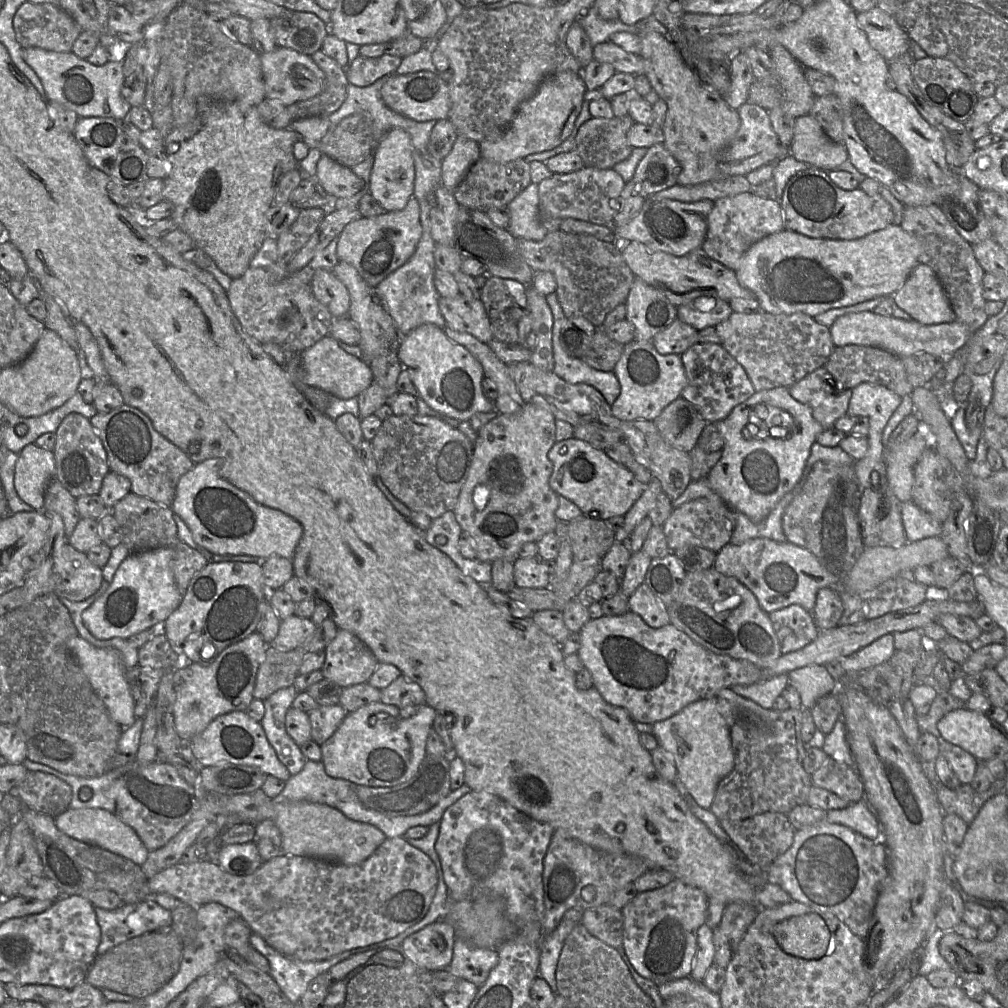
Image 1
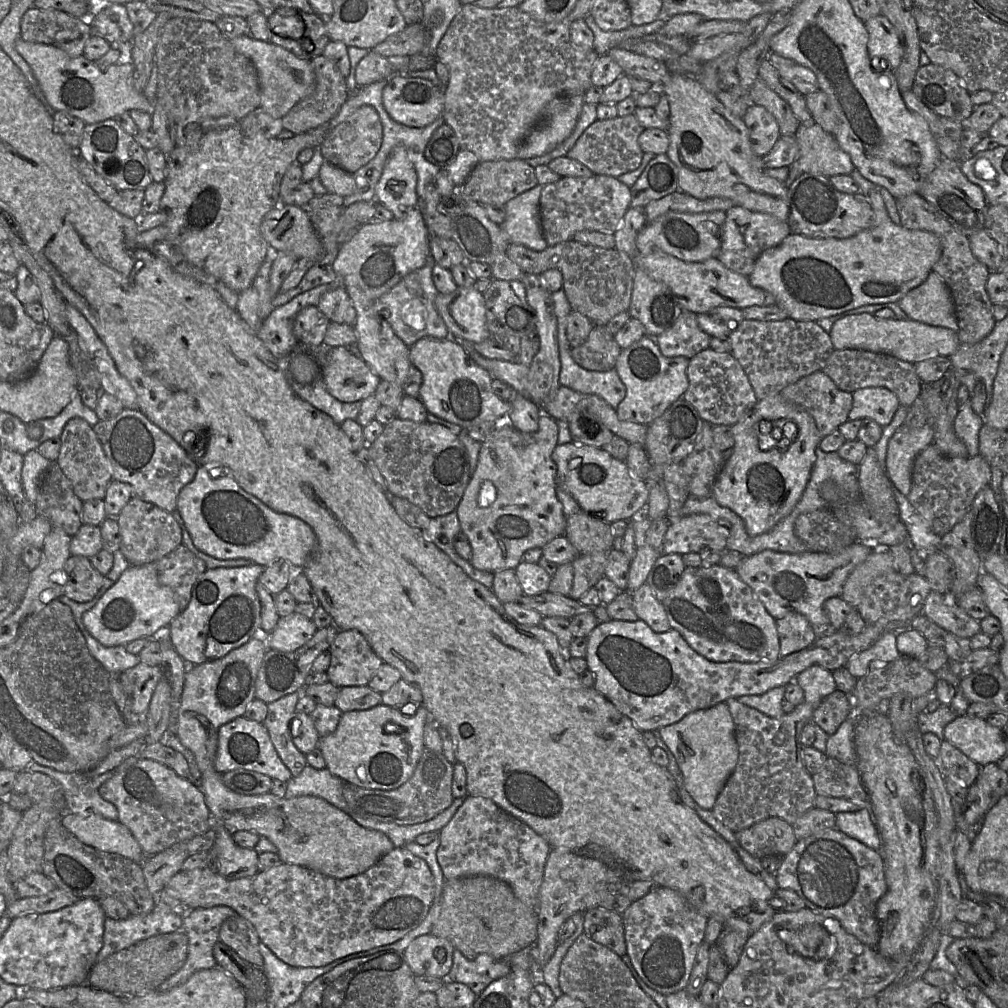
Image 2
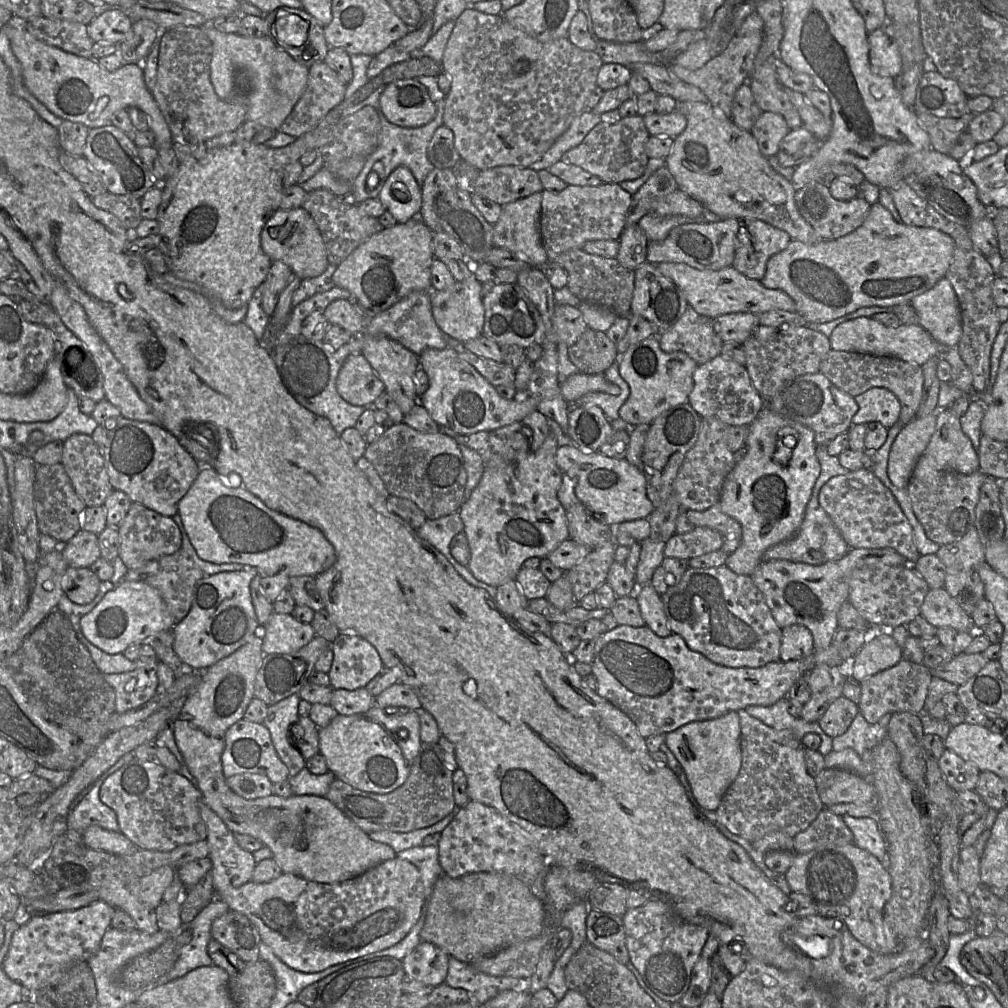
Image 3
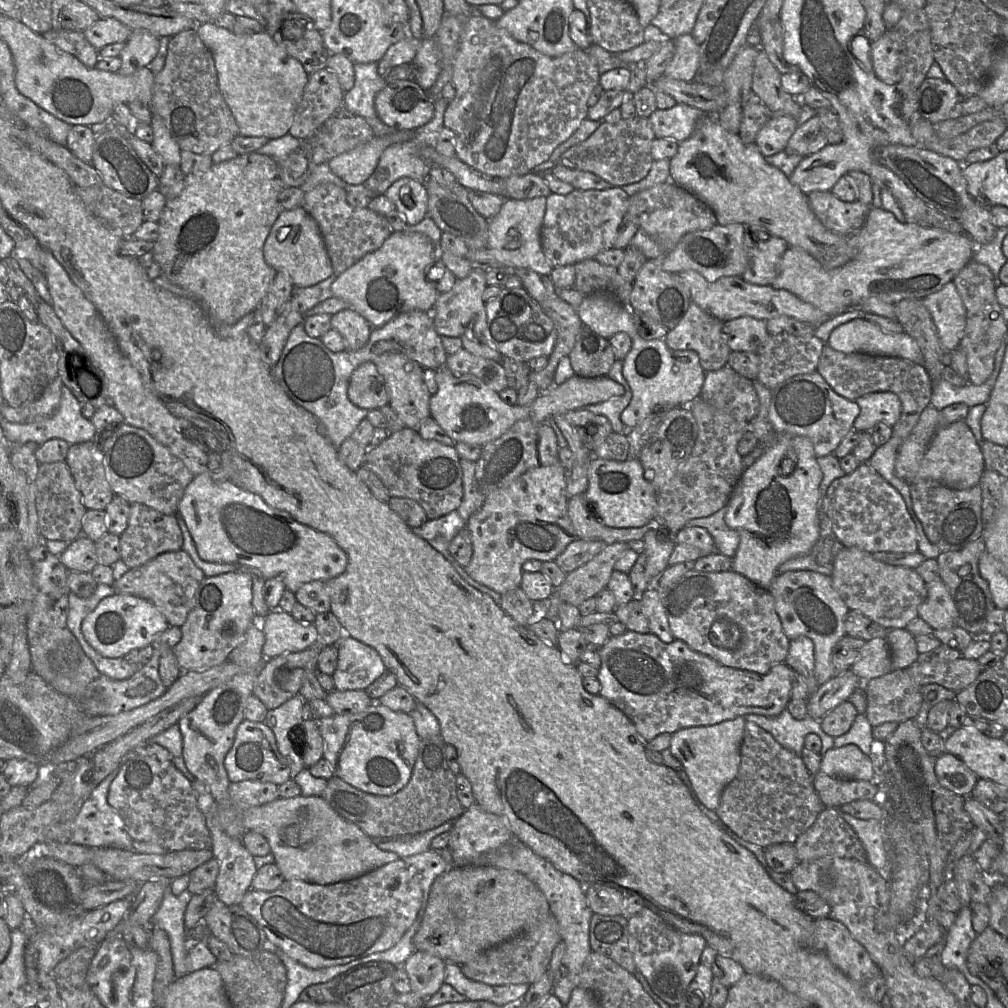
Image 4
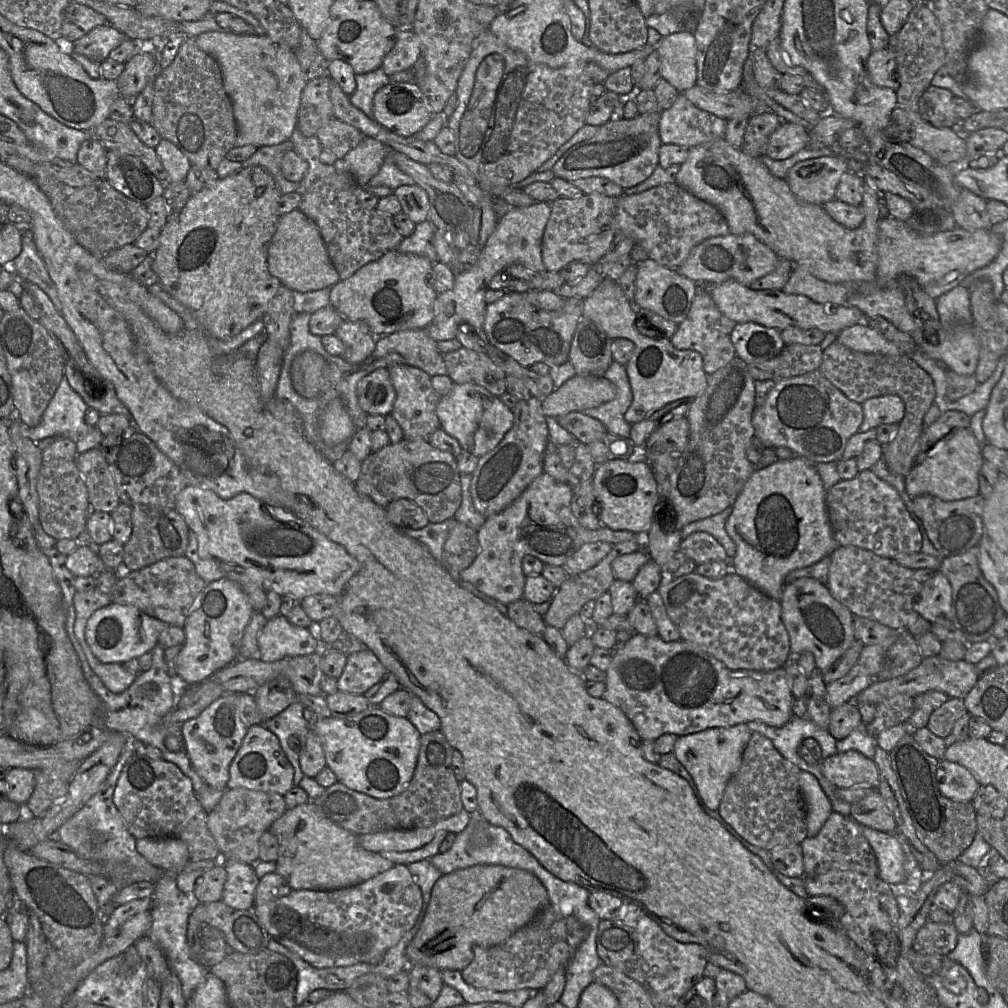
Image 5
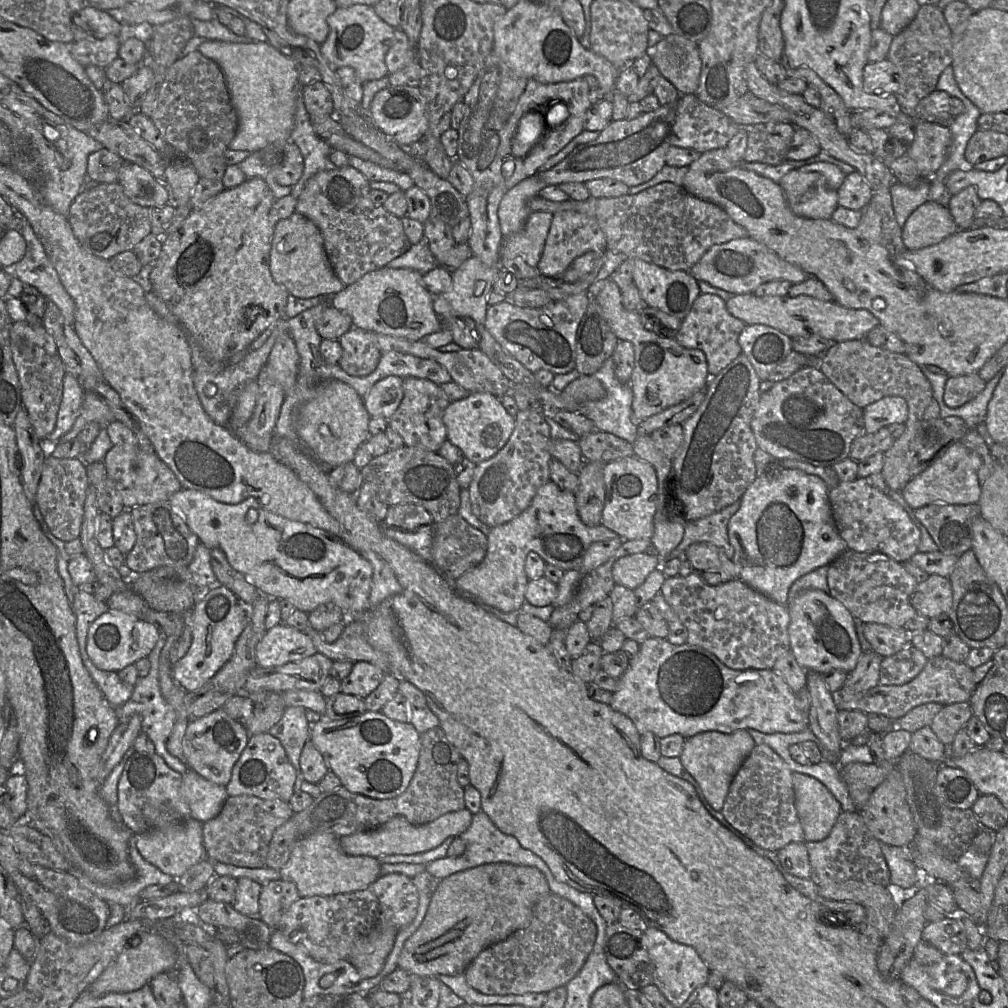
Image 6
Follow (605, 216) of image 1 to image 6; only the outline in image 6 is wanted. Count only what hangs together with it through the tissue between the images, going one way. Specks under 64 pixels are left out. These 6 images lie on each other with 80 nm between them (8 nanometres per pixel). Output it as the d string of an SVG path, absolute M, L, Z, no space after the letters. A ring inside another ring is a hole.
M560 211L553 214L537 269L545 277L561 278L577 257L590 251L603 253L605 250L606 237L595 218L574 211Z

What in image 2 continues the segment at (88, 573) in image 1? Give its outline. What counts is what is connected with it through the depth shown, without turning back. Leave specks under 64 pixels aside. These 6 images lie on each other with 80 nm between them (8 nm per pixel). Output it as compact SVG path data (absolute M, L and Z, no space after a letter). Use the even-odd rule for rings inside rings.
M70 555L64 571L66 582L63 595L76 602L92 600L106 577L93 567L89 558L85 556Z

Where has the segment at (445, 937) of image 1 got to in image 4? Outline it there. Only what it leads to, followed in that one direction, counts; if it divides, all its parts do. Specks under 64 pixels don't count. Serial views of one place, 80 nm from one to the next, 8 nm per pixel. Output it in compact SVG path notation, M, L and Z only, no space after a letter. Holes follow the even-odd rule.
M414 951L402 967L409 977L411 991L424 1000L433 996L445 983L446 962L431 953Z

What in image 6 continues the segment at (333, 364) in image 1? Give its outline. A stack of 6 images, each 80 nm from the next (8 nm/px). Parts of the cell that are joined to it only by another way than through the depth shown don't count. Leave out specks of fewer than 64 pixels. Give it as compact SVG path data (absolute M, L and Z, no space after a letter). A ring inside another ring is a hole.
M387 376L377 381L363 396L365 407L371 417L389 419L403 398L403 378Z

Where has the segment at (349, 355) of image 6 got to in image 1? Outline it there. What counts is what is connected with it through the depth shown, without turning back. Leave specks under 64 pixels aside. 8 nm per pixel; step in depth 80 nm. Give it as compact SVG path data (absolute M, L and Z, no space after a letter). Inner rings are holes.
M316 270L310 286L315 298L328 308L334 318L348 316L350 295L333 271Z

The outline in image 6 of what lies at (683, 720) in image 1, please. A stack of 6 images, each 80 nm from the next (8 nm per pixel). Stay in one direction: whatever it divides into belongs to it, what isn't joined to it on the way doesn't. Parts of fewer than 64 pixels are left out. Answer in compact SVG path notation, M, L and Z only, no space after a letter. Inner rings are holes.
M745 729L732 733L705 731L685 740L679 758L685 769L697 780L708 804L714 810L720 811L734 776L755 745L753 738Z

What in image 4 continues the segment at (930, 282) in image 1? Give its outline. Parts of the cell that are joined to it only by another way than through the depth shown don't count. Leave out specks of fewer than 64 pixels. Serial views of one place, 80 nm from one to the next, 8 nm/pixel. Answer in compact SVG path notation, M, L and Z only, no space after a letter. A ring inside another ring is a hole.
M953 281L939 291L922 298L937 328L940 345L945 351L956 349L966 326L966 310Z

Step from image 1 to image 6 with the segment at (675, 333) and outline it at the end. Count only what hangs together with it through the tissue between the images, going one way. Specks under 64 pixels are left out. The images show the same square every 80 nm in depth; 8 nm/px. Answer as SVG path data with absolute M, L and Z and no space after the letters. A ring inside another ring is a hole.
M701 293L694 301L690 312L682 320L682 325L675 340L687 349L698 349L706 356L710 377L716 376L741 353L738 338L746 324L732 316L727 308L726 301L713 294Z

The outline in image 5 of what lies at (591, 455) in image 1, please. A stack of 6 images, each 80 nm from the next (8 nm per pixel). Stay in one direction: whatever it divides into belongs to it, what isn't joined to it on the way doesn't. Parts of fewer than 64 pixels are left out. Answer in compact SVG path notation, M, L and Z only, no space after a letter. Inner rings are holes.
M642 458L633 460L611 460L596 466L593 475L593 487L596 501L600 506L600 521L614 531L630 531L644 535L650 530L654 509L659 501L658 485L650 465Z

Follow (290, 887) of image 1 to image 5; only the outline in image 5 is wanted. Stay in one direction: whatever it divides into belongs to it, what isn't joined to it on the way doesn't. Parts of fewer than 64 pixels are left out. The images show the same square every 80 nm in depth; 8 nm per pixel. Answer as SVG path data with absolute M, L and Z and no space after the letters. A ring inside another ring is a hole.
M395 864L390 869L378 874L377 876L355 886L342 888L332 891L316 891L316 890L292 890L287 896L266 902L264 904L255 904L252 911L265 927L269 937L279 944L286 947L291 952L297 954L304 961L315 968L329 968L350 966L356 963L368 963L376 957L384 955L391 947L396 945L398 941L405 935L415 924L422 908L422 891L415 883L407 865Z

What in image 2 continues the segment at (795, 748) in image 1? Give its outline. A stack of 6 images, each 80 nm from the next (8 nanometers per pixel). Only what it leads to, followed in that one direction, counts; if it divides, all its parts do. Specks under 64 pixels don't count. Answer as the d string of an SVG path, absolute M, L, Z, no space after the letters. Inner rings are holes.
M737 698L725 702L735 725L738 761L732 775L719 793L714 816L733 832L748 828L769 817L778 817L792 825L814 807L817 793L812 775L803 764L801 731L812 720L817 705L802 703L790 713L774 718L740 703Z

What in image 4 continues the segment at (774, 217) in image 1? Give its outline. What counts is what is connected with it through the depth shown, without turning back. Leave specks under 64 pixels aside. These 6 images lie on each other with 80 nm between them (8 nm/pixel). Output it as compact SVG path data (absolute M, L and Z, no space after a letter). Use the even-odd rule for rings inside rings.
M749 226L745 227L744 243L747 247L748 265L742 278L751 284L770 286L779 274L781 257L789 248L787 242L771 235L761 226Z

